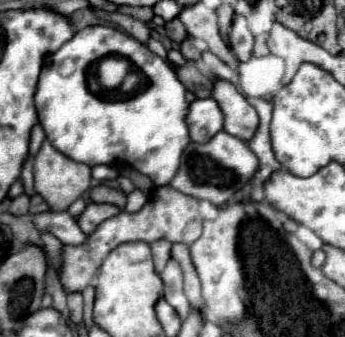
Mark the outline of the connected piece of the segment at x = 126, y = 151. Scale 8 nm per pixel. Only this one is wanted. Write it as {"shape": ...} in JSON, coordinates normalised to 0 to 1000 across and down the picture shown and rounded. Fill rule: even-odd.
{"shape":[[[264,74],[212,104],[177,145],[159,157],[142,157],[130,169],[130,193],[119,205],[113,228],[113,258],[101,276],[101,312],[107,312],[107,341],[113,365],[130,383],[130,401],[142,418],[154,418],[154,436],[177,454],[188,454],[200,472],[223,484],[246,484],[258,496],[310,484],[310,490],[345,490],[368,484],[403,513],[438,525],[449,555],[484,549],[513,501],[519,501],[519,466],[536,442],[536,430],[554,418],[548,389],[536,371],[536,335],[548,323],[548,306],[536,300],[536,258],[501,217],[501,205],[449,157],[438,157],[414,128],[397,116],[374,110],[368,98],[316,80],[316,74]],[[310,163],[362,163],[386,187],[386,211],[362,258],[351,258],[357,288],[351,294],[287,294],[287,240],[275,199],[287,175]]]}

